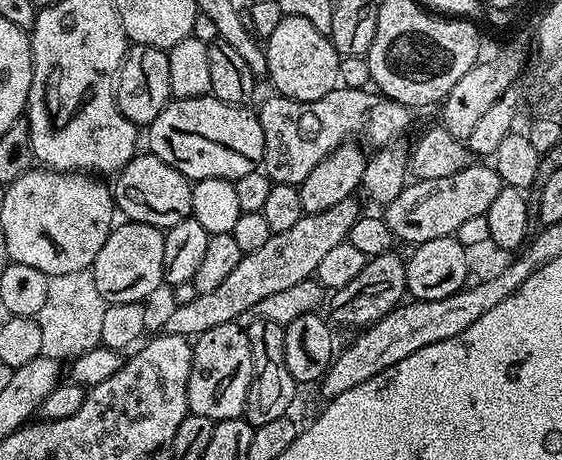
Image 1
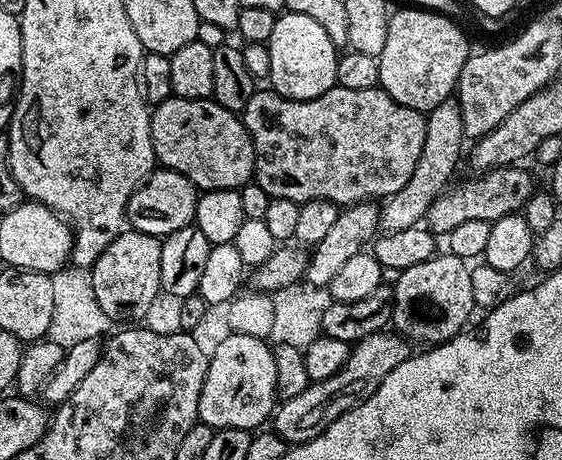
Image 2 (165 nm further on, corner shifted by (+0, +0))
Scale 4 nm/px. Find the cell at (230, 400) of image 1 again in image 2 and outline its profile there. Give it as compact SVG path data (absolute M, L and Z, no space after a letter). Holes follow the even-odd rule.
M228 332L216 344L216 349L211 349L208 358L206 378L202 382L202 394L198 398L199 423L210 426L213 430L222 428L246 428L256 430L260 424L273 415L277 407L278 397L276 383L274 382L274 356L267 339L250 334Z

